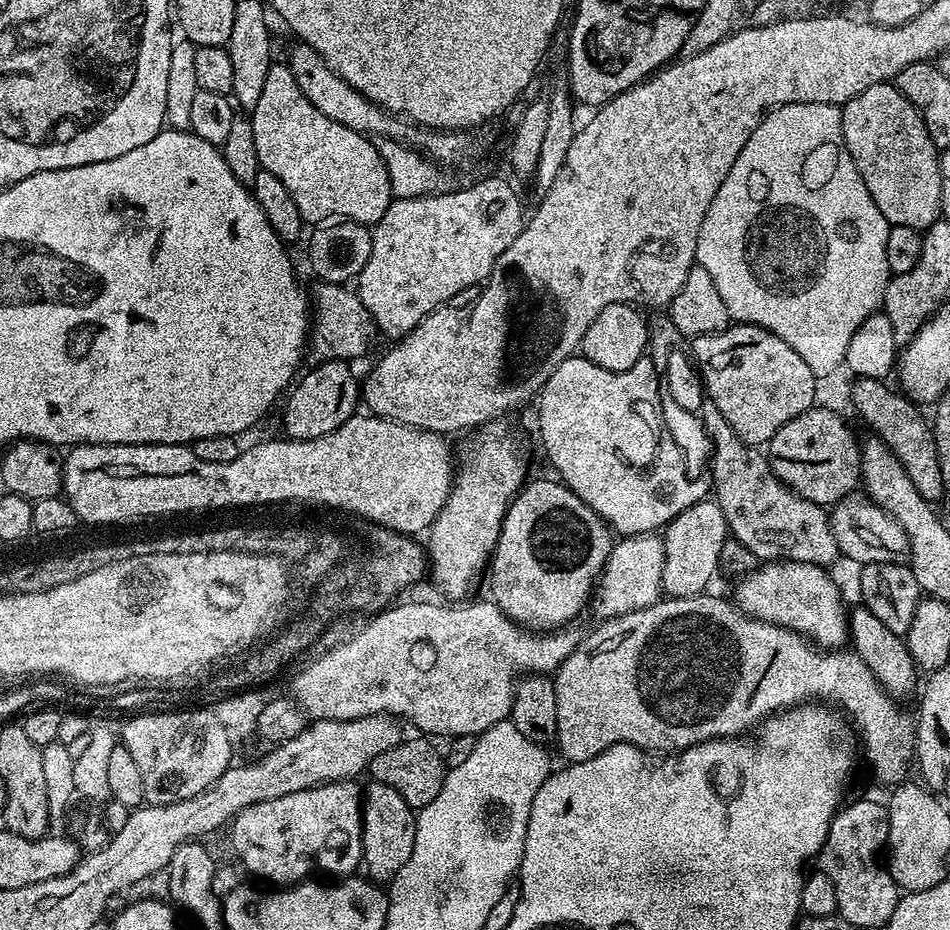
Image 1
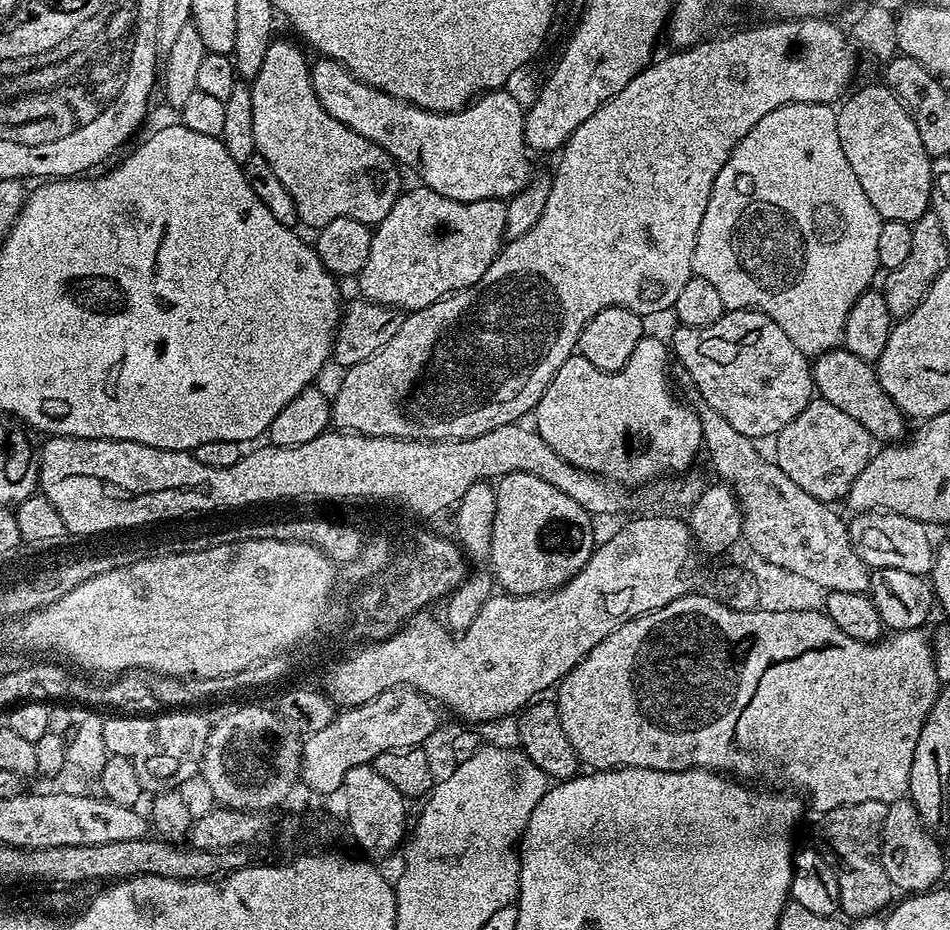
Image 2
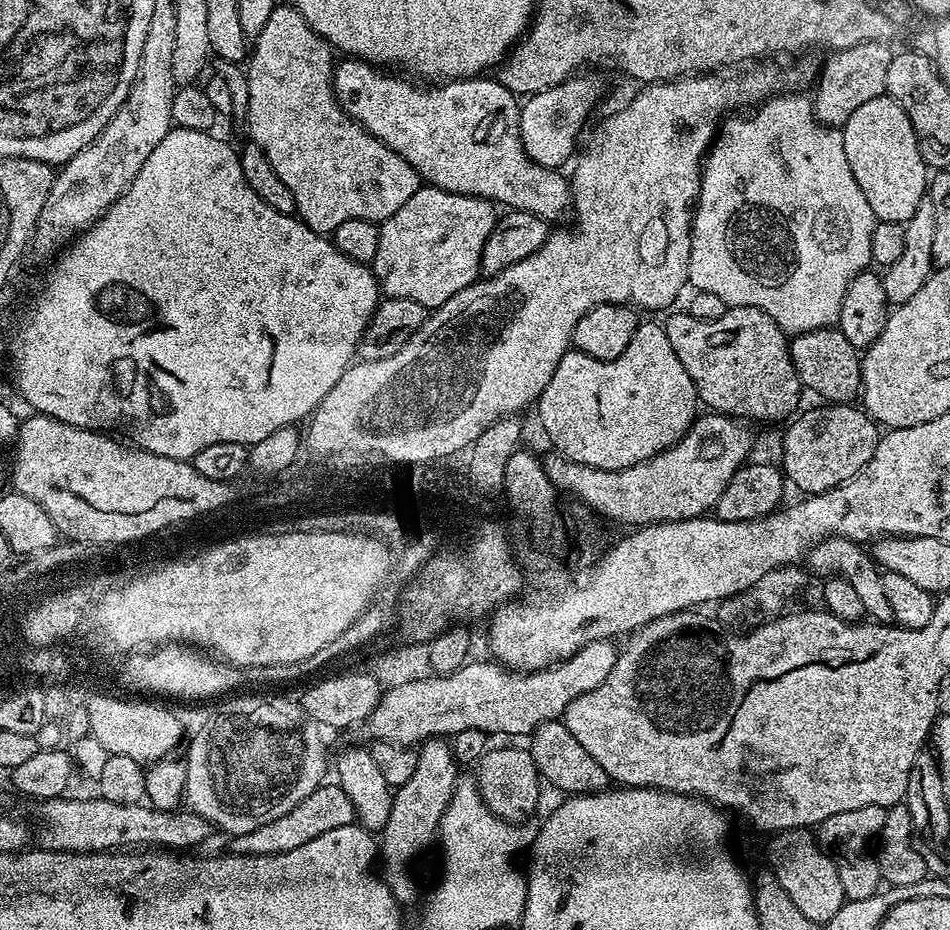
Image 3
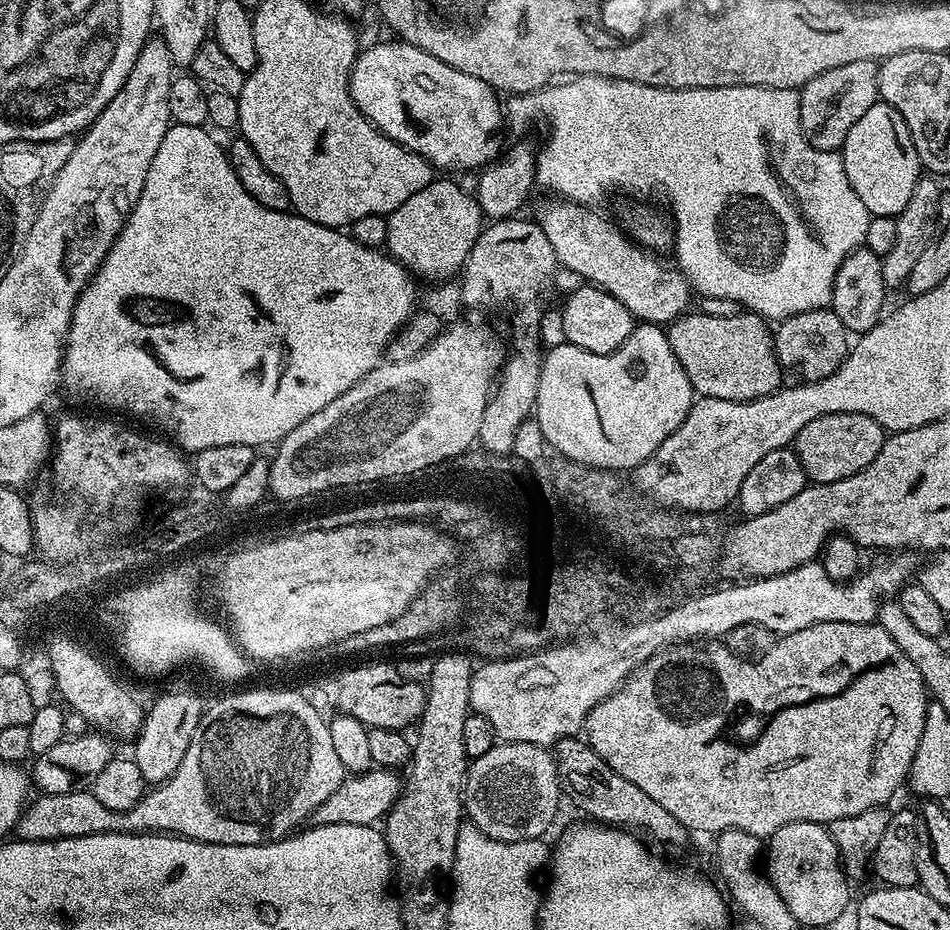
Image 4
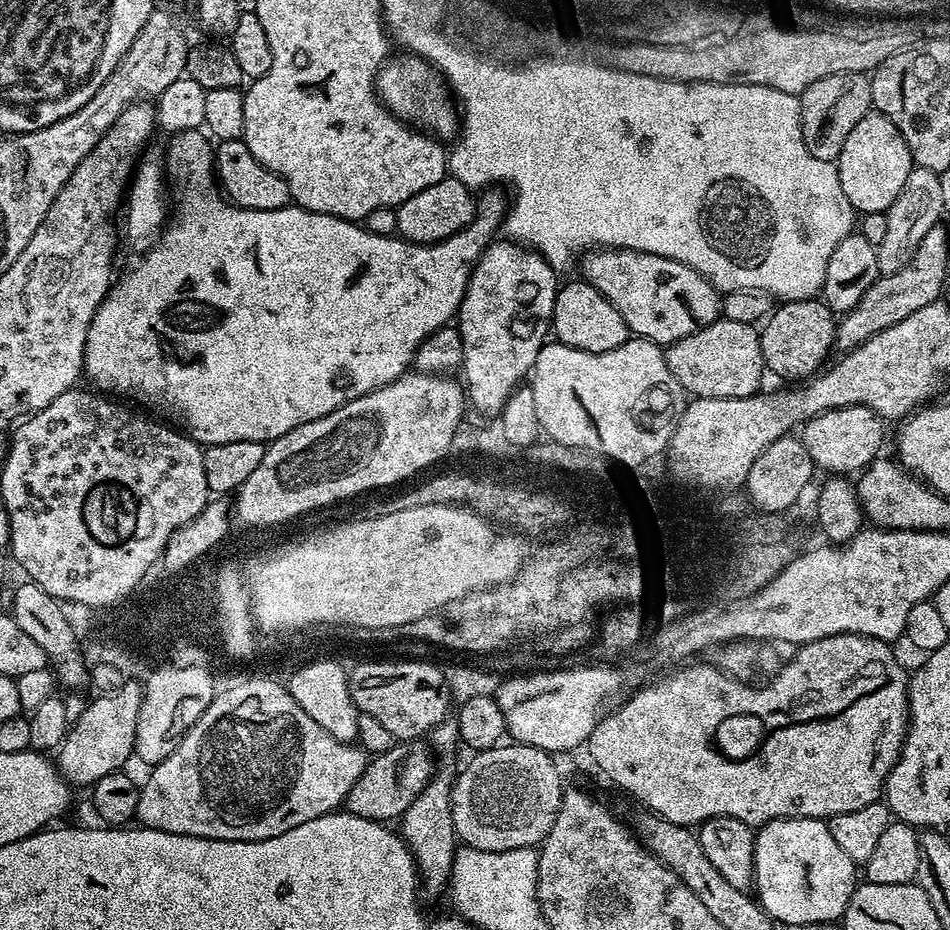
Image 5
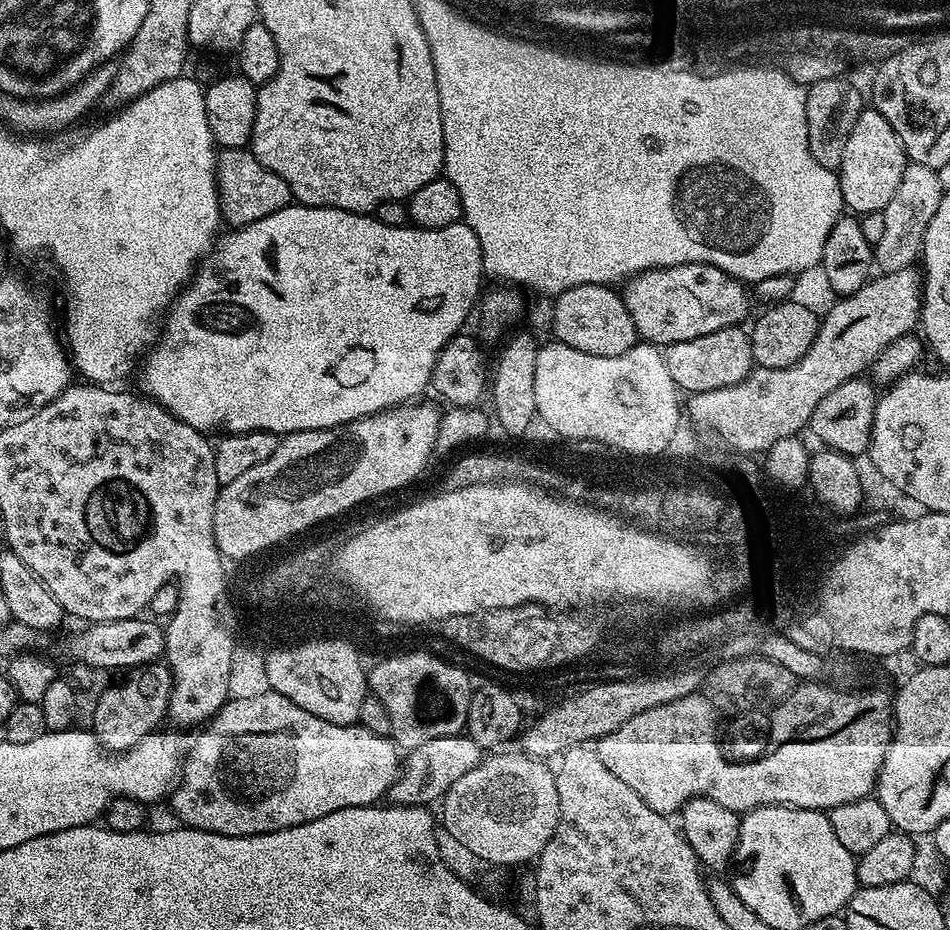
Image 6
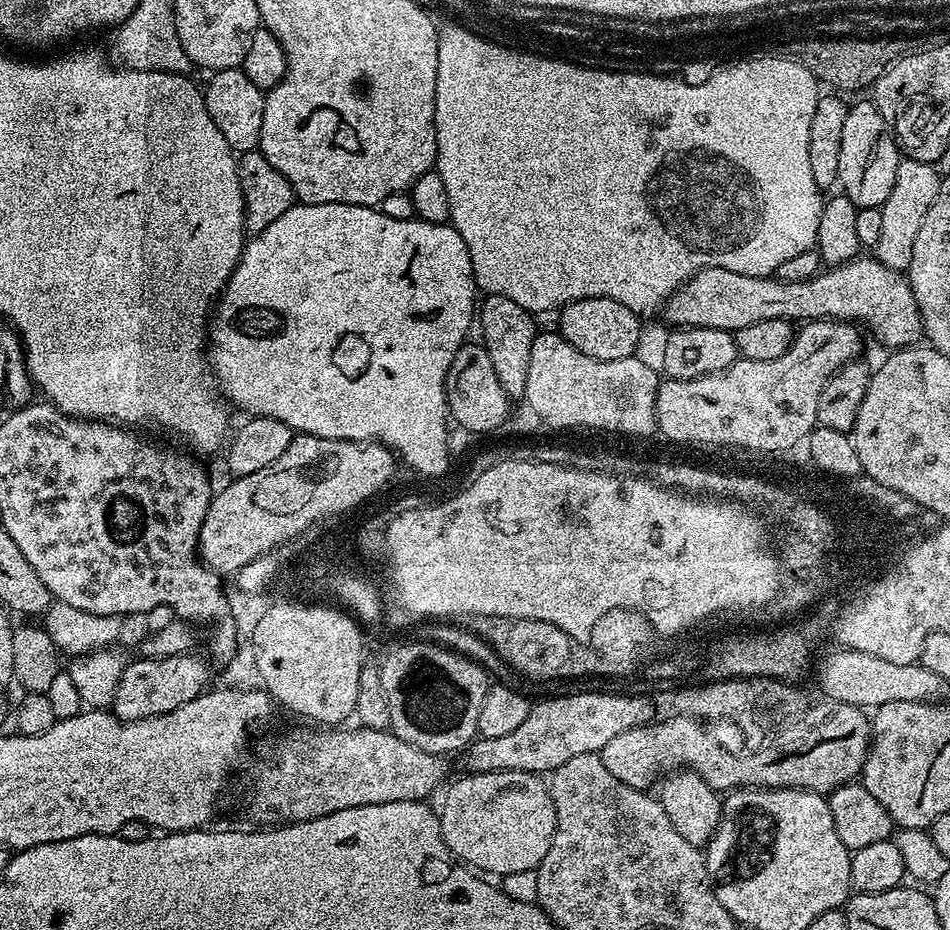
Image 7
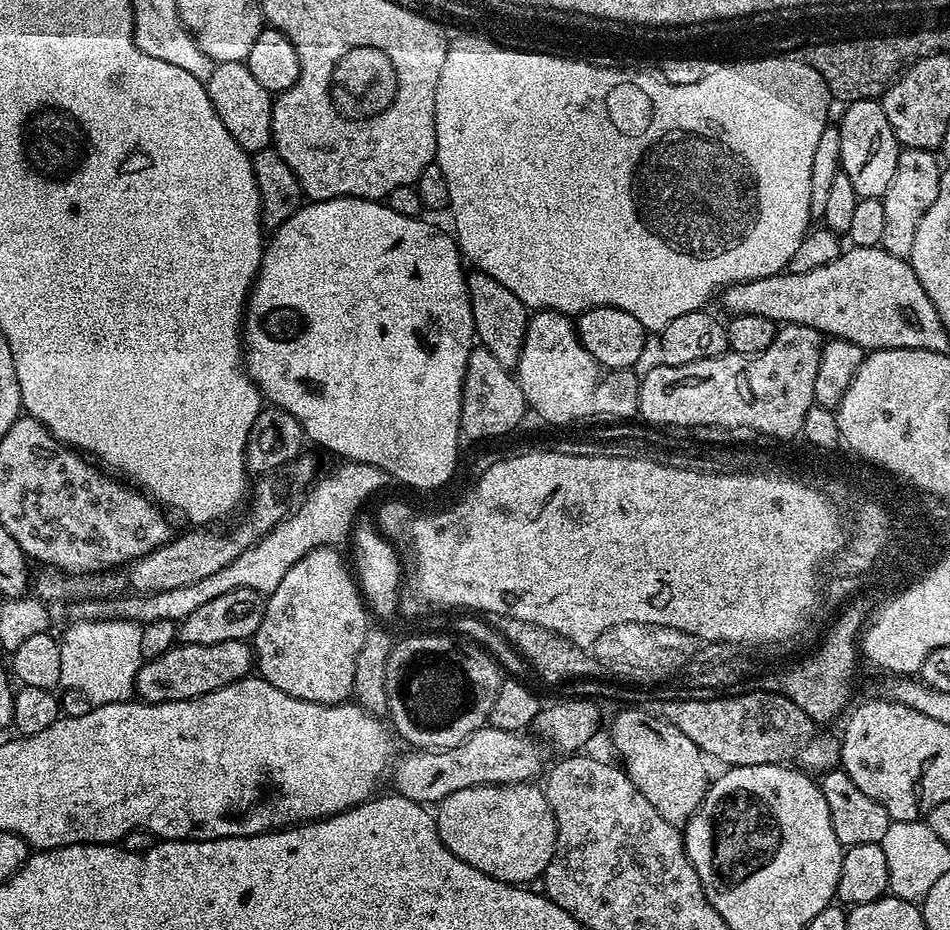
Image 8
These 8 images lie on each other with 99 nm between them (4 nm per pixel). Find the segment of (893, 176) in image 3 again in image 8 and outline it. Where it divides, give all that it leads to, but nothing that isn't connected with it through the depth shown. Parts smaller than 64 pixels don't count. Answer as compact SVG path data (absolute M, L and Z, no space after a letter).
M879 99L853 100L845 108L848 109L844 117L838 121L841 134L839 171L850 178L857 197L883 197L886 186L890 186L894 166L898 166L902 145L896 141L890 122L886 122L886 110Z

